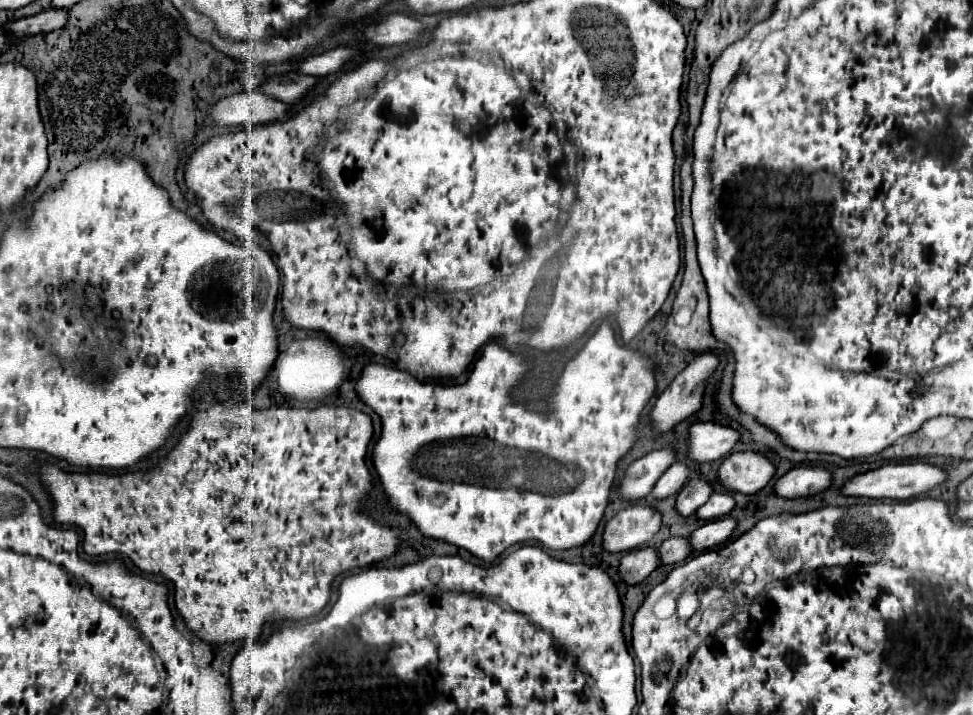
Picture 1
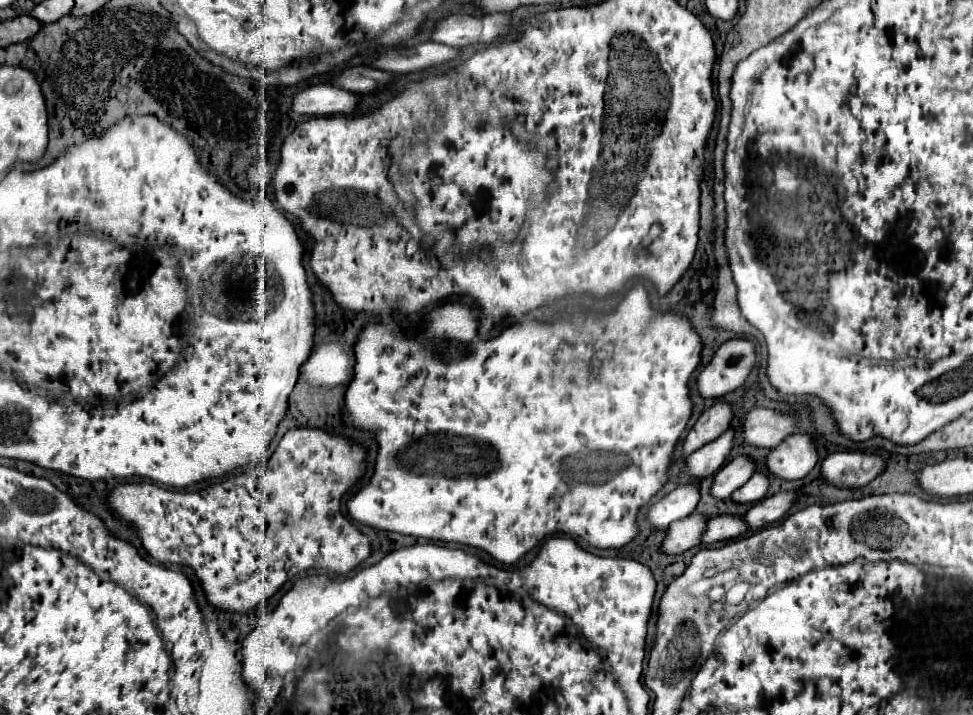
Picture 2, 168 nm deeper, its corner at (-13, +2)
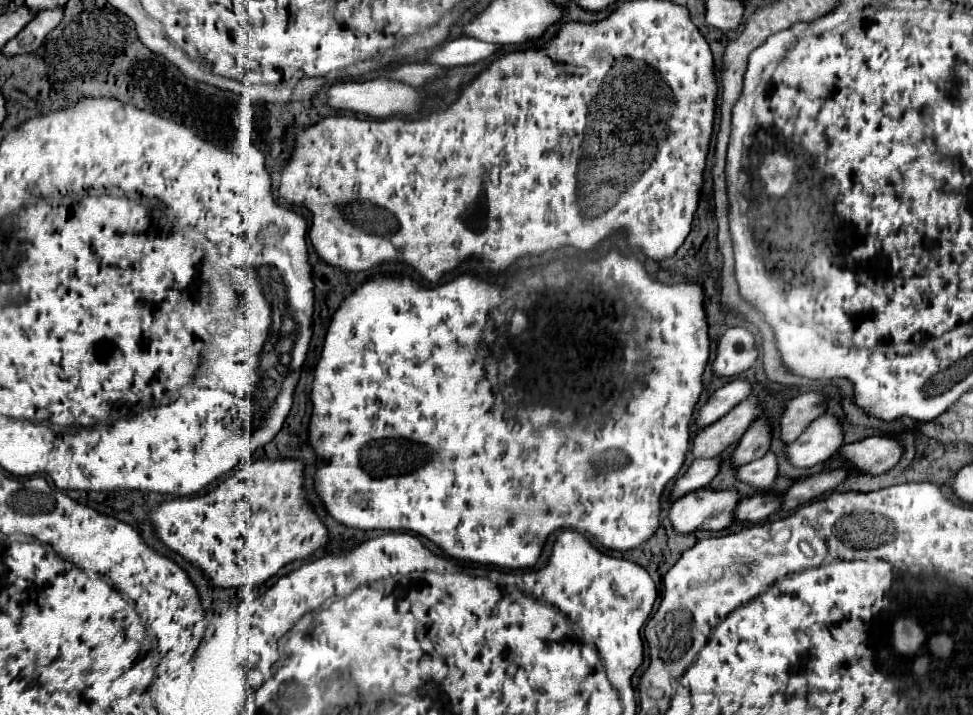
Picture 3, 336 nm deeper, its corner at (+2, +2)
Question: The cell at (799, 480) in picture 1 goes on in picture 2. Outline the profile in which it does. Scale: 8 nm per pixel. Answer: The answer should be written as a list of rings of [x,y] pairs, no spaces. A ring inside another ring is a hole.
[[[836,452],[820,464],[822,478],[836,488],[862,488],[882,470],[882,458],[862,452]]]

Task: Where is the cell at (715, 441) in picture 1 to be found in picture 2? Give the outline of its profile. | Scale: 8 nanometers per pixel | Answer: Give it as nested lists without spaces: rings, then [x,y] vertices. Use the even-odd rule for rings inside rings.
[[[758,408],[744,414],[738,424],[740,424],[740,436],[744,438],[744,442],[756,448],[778,446],[796,428],[794,418],[766,408]]]

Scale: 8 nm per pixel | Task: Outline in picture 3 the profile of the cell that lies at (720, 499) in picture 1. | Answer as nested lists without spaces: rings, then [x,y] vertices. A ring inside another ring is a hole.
[[[767,452],[763,458],[741,466],[737,478],[755,488],[771,488],[777,478],[777,456],[773,452]]]

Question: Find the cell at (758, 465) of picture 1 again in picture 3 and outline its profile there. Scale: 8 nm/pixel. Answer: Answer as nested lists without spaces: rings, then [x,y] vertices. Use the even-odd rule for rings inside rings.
[[[833,414],[817,418],[793,444],[785,448],[791,464],[797,468],[811,468],[827,462],[845,444],[845,432]]]

